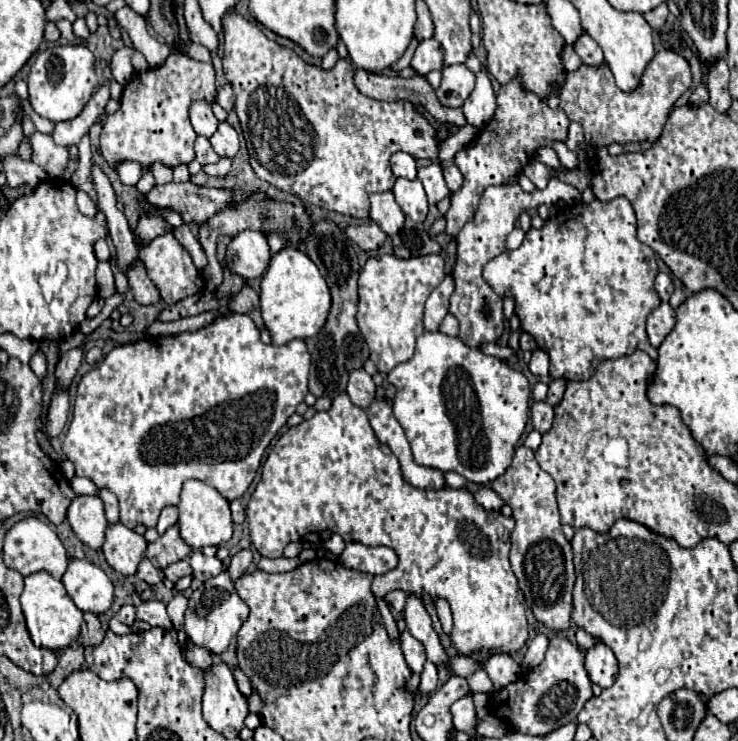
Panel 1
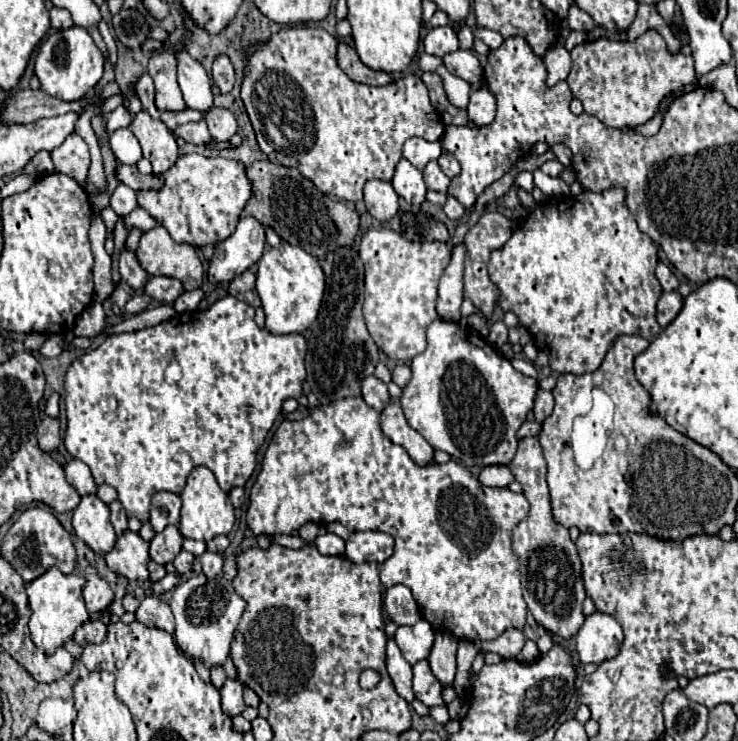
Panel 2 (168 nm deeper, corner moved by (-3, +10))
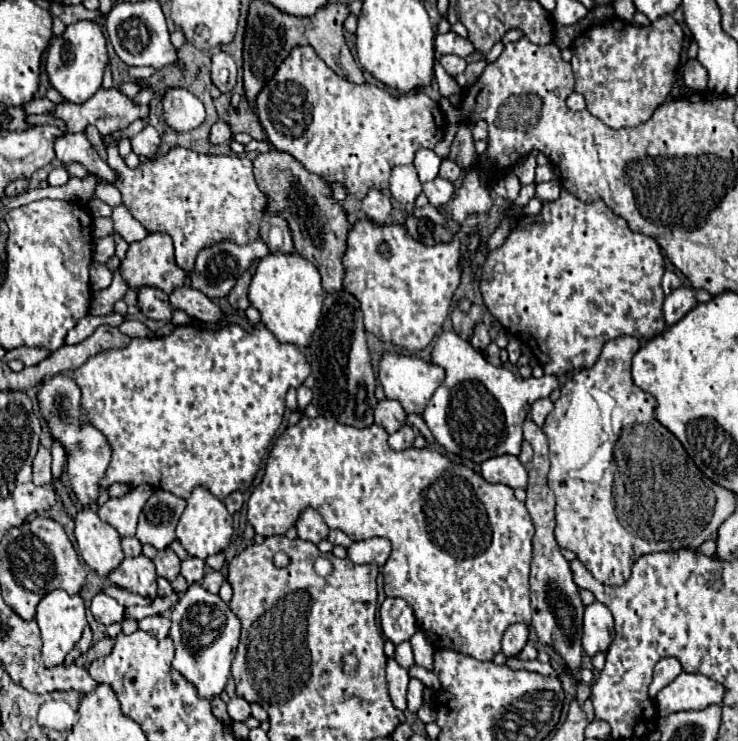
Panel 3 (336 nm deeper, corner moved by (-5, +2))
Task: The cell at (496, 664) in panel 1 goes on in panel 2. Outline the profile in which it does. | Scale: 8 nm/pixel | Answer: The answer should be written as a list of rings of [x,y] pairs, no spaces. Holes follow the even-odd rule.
[[[510,628],[502,636],[480,644],[482,650],[496,652],[504,658],[516,658],[516,654],[522,650],[522,646],[524,646],[524,632],[520,628]]]

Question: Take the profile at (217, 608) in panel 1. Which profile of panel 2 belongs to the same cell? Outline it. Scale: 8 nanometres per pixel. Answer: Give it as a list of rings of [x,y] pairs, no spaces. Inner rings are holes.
[[[202,574],[192,576],[186,582],[178,584],[172,594],[170,608],[174,614],[174,624],[176,624],[174,638],[180,654],[190,662],[200,660],[208,670],[222,666],[224,660],[228,658],[230,642],[238,626],[238,620],[244,612],[244,606],[246,602],[234,592],[232,584],[222,576],[208,580],[204,586],[202,586]]]

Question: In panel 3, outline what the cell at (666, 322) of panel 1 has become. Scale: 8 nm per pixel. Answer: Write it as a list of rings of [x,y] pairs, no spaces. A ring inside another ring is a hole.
[[[680,288],[680,290],[674,290],[670,296],[666,296],[664,300],[664,320],[668,326],[676,324],[678,320],[682,320],[692,308],[696,306],[696,298],[692,294],[690,288]]]

